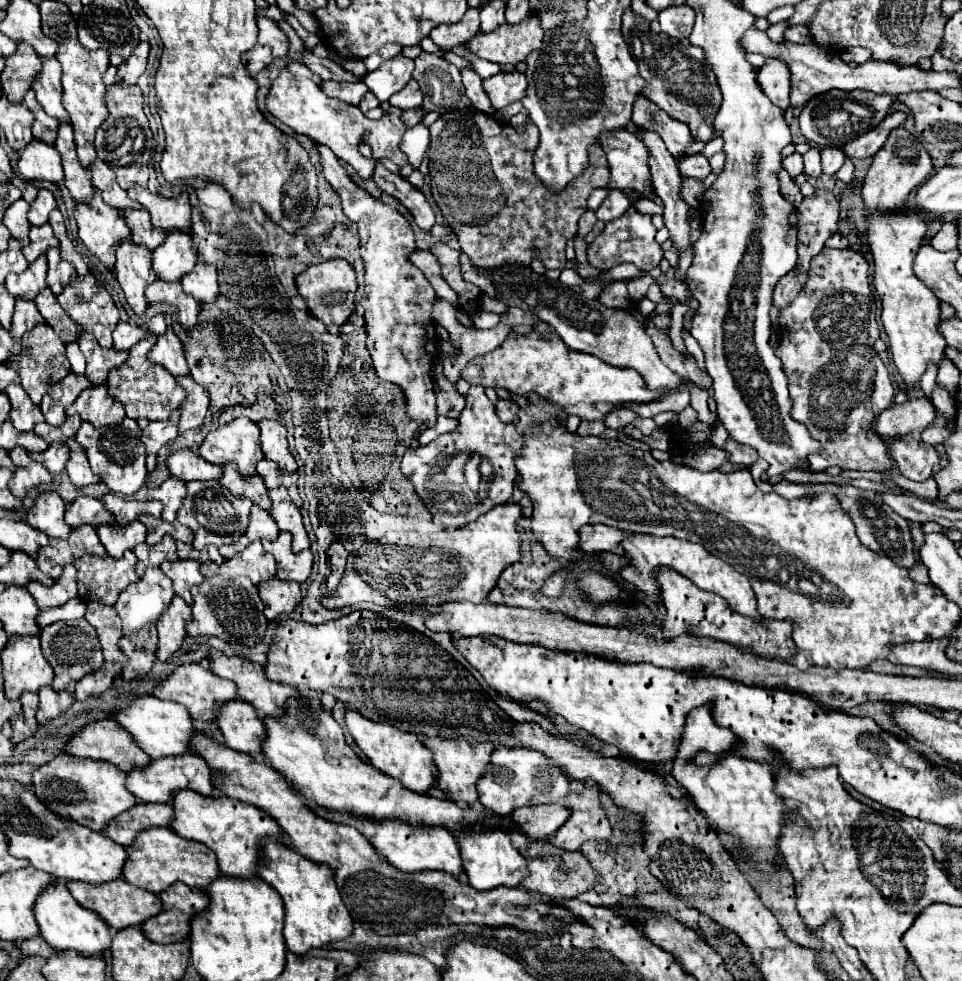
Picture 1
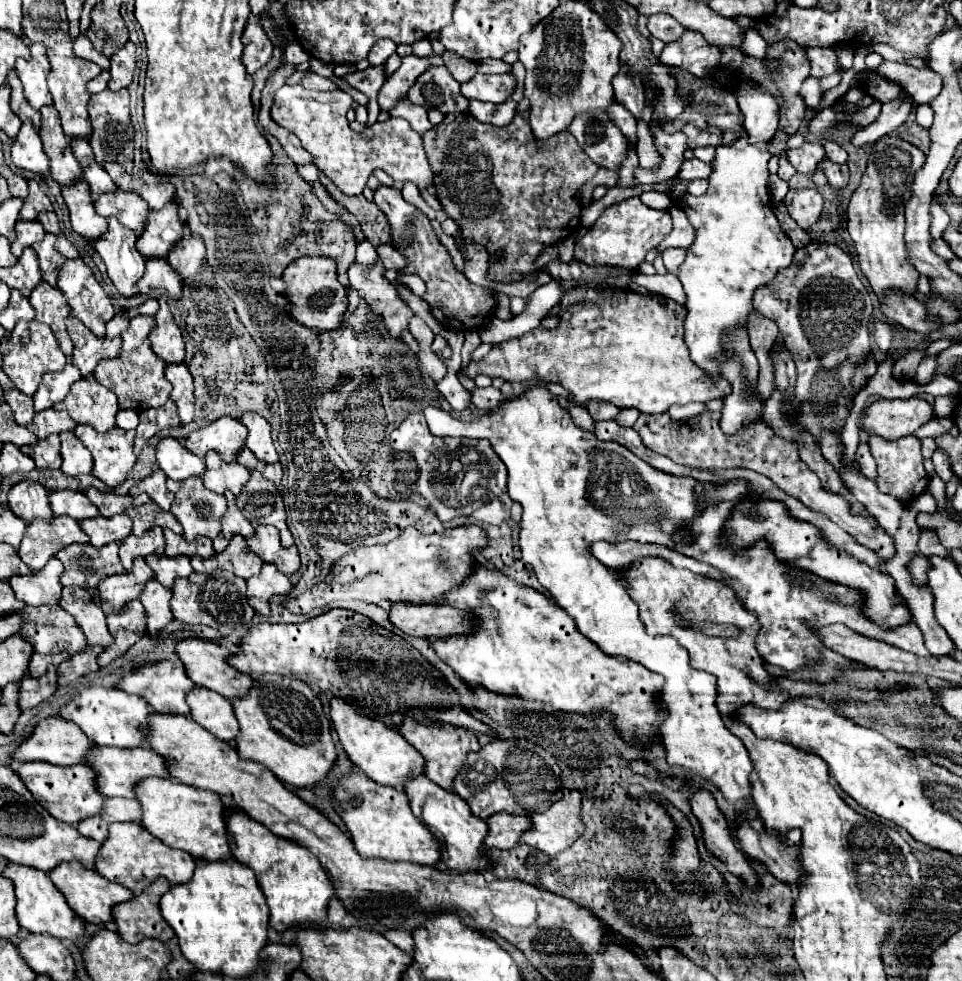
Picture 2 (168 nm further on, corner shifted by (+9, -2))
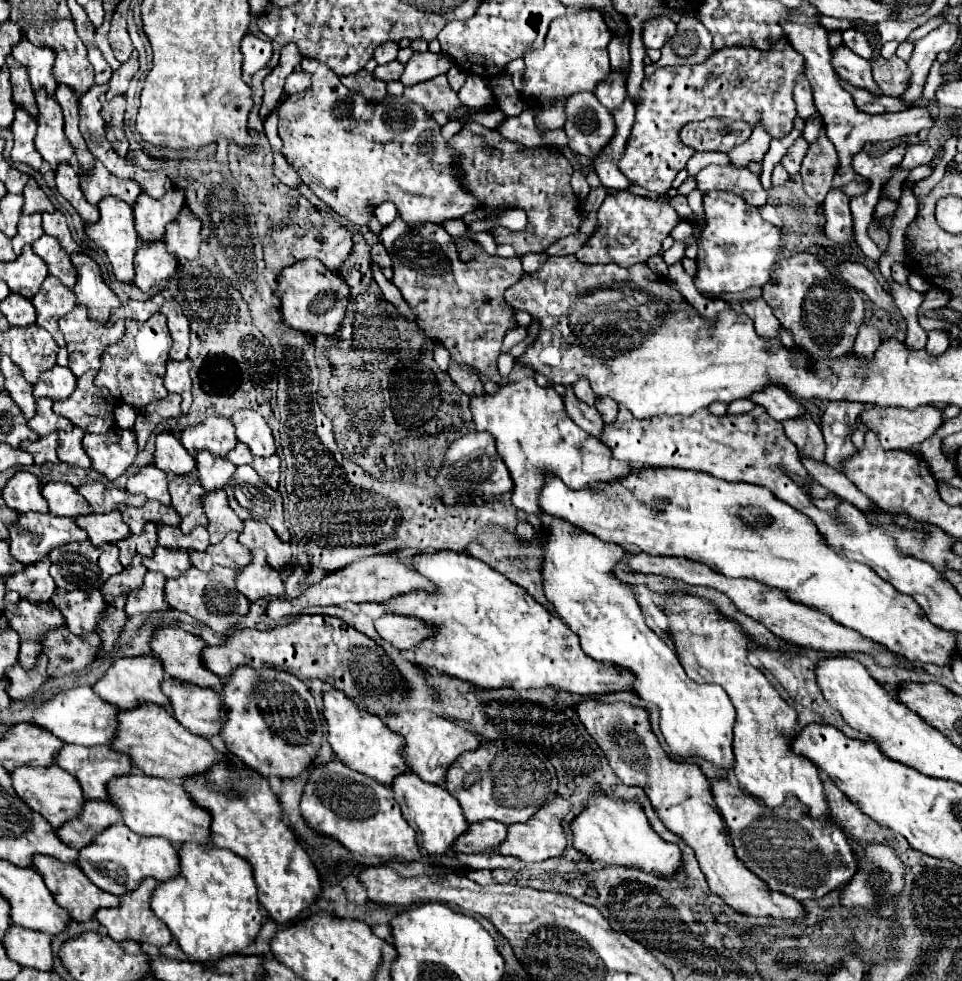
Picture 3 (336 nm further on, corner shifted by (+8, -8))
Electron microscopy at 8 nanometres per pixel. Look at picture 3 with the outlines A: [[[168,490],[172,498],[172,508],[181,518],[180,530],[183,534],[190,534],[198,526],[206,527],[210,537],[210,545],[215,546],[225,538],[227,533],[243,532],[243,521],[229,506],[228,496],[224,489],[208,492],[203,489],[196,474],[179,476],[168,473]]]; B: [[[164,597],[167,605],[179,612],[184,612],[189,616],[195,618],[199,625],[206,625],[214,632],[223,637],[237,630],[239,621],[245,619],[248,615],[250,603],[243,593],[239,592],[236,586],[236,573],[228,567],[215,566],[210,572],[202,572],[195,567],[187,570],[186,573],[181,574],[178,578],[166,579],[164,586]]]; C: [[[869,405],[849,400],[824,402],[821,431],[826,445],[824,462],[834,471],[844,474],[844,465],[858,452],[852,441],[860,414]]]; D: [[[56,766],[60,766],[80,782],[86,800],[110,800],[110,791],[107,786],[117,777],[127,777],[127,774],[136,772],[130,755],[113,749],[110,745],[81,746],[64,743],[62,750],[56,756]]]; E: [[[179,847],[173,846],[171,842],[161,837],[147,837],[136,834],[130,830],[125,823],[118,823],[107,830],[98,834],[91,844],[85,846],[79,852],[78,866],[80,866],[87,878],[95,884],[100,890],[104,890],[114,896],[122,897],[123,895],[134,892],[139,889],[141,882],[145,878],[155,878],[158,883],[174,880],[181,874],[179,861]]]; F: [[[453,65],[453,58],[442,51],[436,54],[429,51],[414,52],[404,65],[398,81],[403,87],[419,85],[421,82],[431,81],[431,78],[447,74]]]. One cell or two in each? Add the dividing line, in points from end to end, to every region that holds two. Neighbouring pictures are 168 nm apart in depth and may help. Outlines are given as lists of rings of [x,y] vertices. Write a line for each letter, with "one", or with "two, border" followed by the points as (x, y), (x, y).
A: two, border (208, 492), (202, 498), (202, 507), (208, 519), (206, 526)
B: one
C: one
D: one
E: one
F: one

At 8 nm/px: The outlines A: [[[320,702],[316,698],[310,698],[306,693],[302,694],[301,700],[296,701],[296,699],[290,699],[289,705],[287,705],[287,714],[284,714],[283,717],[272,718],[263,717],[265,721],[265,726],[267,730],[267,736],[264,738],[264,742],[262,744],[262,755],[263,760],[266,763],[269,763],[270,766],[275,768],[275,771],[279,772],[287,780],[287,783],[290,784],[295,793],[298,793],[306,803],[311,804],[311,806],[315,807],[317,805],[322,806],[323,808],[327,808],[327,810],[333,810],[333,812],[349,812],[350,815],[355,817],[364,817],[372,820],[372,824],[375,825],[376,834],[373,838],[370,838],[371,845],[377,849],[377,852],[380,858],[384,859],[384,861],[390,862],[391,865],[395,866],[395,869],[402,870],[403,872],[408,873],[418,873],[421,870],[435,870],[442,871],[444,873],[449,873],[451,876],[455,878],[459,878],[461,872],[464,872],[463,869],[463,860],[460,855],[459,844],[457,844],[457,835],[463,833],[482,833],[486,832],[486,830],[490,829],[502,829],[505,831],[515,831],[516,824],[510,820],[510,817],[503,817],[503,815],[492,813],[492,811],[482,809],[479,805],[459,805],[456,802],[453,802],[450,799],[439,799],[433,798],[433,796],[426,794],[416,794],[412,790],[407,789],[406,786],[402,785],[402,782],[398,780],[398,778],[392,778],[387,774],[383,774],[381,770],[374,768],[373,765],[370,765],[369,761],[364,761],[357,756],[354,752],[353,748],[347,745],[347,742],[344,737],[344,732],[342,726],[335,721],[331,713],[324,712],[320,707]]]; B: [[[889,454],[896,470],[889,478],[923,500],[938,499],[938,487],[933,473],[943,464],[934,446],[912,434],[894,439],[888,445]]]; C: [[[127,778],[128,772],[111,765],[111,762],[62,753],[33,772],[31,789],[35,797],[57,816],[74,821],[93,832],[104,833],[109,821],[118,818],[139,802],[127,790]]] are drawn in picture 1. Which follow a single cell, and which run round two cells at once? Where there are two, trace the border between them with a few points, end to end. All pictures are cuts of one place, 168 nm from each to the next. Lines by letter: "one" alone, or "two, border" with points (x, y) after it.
A: two, border (371, 819), (396, 818), (415, 829), (446, 828), (455, 837)
B: two, border (896, 469), (916, 481), (932, 477)
C: one

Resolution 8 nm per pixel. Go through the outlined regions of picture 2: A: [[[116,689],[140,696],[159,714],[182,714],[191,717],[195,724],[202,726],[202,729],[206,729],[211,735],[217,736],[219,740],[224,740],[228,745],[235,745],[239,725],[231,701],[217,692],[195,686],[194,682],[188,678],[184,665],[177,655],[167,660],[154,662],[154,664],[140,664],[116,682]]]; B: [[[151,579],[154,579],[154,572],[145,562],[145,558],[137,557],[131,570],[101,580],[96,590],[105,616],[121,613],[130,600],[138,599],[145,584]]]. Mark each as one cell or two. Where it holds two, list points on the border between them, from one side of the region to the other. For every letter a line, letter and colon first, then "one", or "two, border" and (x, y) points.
A: two, border (194, 684), (185, 694), (189, 716)
B: one

